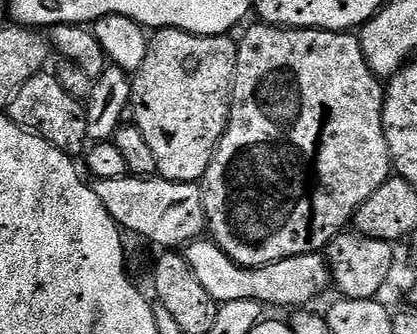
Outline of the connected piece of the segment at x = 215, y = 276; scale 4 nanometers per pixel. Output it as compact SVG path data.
M212 240L198 242L199 263L194 266L198 280L208 290L216 303L229 301L257 300L270 307L299 307L317 298L327 287L330 288L331 272L326 258L319 253L298 255L261 267L241 267L233 262Z

